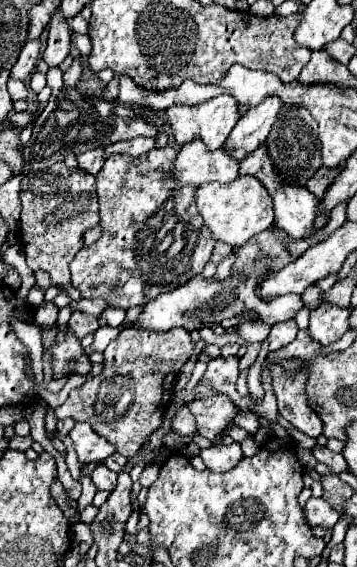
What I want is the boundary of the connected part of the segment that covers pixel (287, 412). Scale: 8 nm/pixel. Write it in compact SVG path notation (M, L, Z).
M274 367L272 377L274 377L274 393L278 399L278 413L298 431L310 437L318 437L322 433L322 421L310 409L308 399L304 395L306 373L288 377L280 367Z

